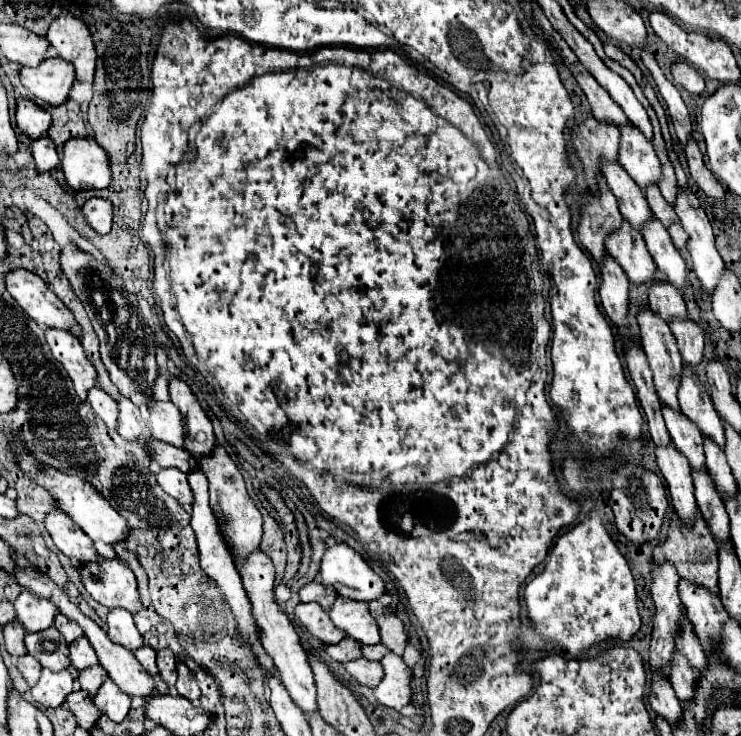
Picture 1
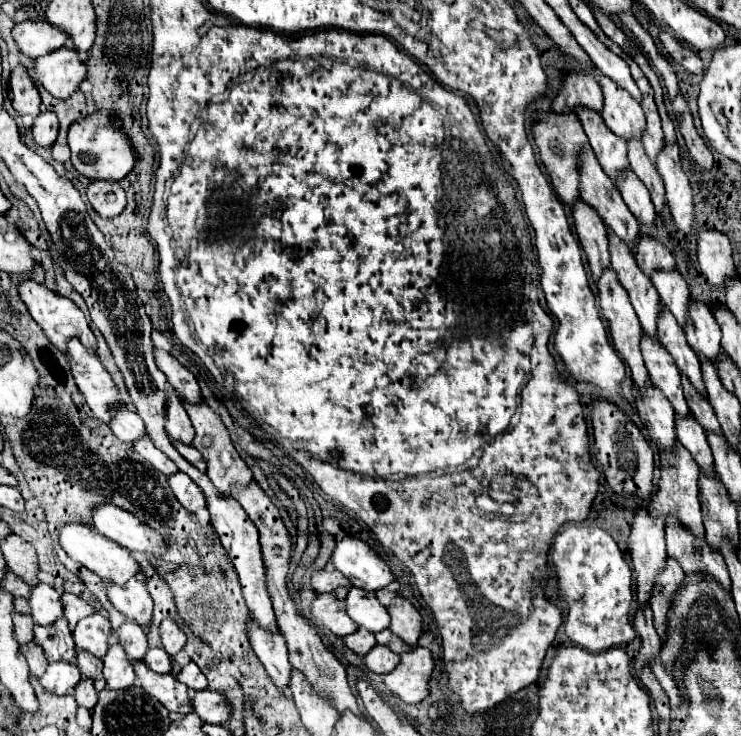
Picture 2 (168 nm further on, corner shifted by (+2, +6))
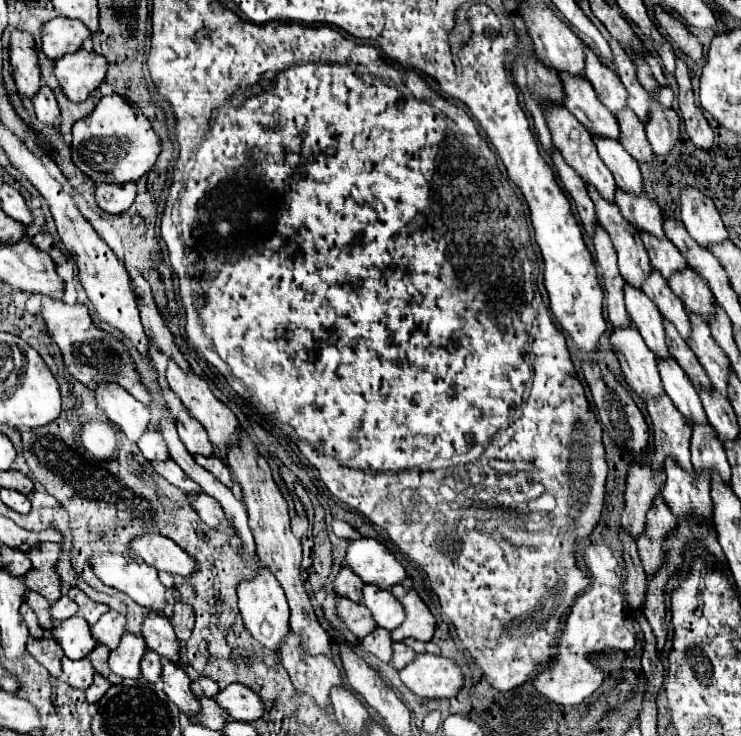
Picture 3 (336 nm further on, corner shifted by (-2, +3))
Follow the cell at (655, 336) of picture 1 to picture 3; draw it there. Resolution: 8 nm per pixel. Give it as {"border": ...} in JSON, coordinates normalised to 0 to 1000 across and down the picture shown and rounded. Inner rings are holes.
{"border":[[[795,250],[792,258],[803,277],[806,299],[822,315],[835,348],[838,375],[857,391],[865,391],[868,380],[879,370],[876,348],[865,329],[865,321],[860,318],[860,313],[854,313],[854,307],[849,307],[849,302],[843,302],[843,296],[838,296],[838,285],[833,285],[830,274],[816,274],[816,269],[811,269],[811,264],[806,264],[806,258],[800,258]]]}

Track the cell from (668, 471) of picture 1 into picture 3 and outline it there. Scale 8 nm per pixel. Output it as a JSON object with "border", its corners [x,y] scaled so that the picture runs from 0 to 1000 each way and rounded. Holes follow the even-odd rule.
{"border":[[[846,443],[838,448],[827,448],[822,457],[825,476],[838,492],[838,503],[849,527],[873,546],[876,541],[892,541],[897,535],[887,492],[881,478],[870,470],[862,448],[857,443]]]}

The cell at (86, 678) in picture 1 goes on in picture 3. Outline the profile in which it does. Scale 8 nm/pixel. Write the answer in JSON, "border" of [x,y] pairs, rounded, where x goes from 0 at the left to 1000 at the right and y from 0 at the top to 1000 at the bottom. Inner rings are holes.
{"border":[[[136,875],[131,878],[131,883],[126,883],[126,886],[120,889],[120,897],[123,897],[128,913],[134,913],[136,918],[142,918],[150,929],[163,929],[163,921],[147,910],[144,894],[147,894],[147,880],[144,880],[144,878],[136,878]]]}

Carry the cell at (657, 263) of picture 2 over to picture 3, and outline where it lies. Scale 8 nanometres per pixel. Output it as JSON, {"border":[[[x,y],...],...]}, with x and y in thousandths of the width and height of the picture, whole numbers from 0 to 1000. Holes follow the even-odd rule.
{"border":[[[833,258],[830,274],[838,283],[838,291],[862,313],[870,313],[881,321],[895,323],[895,296],[892,296],[892,283],[884,272],[879,272],[873,264],[849,264],[843,258]]]}

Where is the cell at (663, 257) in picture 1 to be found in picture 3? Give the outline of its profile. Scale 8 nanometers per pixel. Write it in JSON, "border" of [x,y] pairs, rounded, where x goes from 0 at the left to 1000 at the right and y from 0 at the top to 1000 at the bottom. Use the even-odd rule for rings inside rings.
{"border":[[[800,188],[800,193],[811,217],[825,231],[833,253],[852,264],[865,264],[870,255],[865,245],[865,231],[854,212],[846,209],[846,204],[835,193],[827,193],[827,188]]]}

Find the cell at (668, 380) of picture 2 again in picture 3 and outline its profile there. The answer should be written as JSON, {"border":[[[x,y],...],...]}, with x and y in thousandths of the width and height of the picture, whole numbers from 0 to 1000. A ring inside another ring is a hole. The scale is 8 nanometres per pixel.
{"border":[[[843,383],[843,416],[846,416],[849,432],[854,435],[857,446],[865,451],[873,470],[887,484],[903,484],[903,476],[897,467],[895,432],[892,432],[887,416],[881,416],[881,410],[876,410],[876,405],[870,405],[870,397],[854,394],[854,389],[849,389]]]}

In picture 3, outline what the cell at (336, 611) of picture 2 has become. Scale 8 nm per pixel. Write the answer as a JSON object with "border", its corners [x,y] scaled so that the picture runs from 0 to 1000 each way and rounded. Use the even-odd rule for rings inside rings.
{"border":[[[460,813],[455,821],[455,832],[457,840],[463,842],[463,848],[487,870],[493,867],[493,861],[501,861],[509,848],[503,845],[503,837],[498,834],[498,826],[490,821],[482,821],[471,813]]]}

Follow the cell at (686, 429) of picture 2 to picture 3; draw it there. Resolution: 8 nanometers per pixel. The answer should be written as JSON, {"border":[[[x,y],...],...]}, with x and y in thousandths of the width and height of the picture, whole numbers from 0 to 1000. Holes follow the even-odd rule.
{"border":[[[903,486],[903,492],[887,492],[887,500],[892,508],[892,519],[897,524],[897,533],[903,535],[914,557],[919,557],[924,571],[930,576],[951,576],[954,568],[951,568],[951,557],[946,552],[943,535],[941,530],[935,530],[935,519],[924,514],[924,505],[919,503],[919,497],[914,497],[908,486]]]}

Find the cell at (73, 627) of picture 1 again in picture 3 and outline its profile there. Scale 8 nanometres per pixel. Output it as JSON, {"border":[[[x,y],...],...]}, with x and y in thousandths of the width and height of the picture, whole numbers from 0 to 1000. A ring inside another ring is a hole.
{"border":[[[96,799],[90,804],[93,813],[99,813],[99,818],[107,821],[107,834],[120,845],[120,851],[126,851],[131,845],[131,840],[136,834],[142,834],[147,829],[144,821],[134,821],[134,818],[126,818],[115,804],[109,804],[107,799]]]}

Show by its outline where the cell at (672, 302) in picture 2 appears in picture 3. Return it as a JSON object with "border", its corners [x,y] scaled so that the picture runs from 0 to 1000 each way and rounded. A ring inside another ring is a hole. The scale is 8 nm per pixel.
{"border":[[[865,318],[865,326],[876,342],[879,361],[892,367],[897,378],[903,378],[911,367],[924,364],[922,345],[914,340],[914,334],[908,334],[908,329],[903,329],[903,323],[881,323],[881,318]]]}

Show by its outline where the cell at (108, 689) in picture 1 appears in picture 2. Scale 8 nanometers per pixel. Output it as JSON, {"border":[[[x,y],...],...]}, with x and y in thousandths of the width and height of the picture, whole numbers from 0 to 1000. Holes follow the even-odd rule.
{"border":[[[155,876],[144,885],[144,890],[139,893],[139,920],[144,925],[144,936],[150,939],[161,939],[161,936],[174,936],[182,928],[182,914],[179,906],[169,890],[169,885],[163,882],[163,876]]]}

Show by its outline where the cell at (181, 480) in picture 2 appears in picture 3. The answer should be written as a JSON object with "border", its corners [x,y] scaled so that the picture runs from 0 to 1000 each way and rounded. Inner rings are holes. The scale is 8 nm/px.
{"border":[[[277,668],[258,671],[258,677],[260,677],[258,688],[266,693],[266,698],[279,715],[296,715],[296,712],[309,715],[309,704],[304,704],[304,696],[298,693],[298,685],[290,682],[290,677],[282,677]]]}

